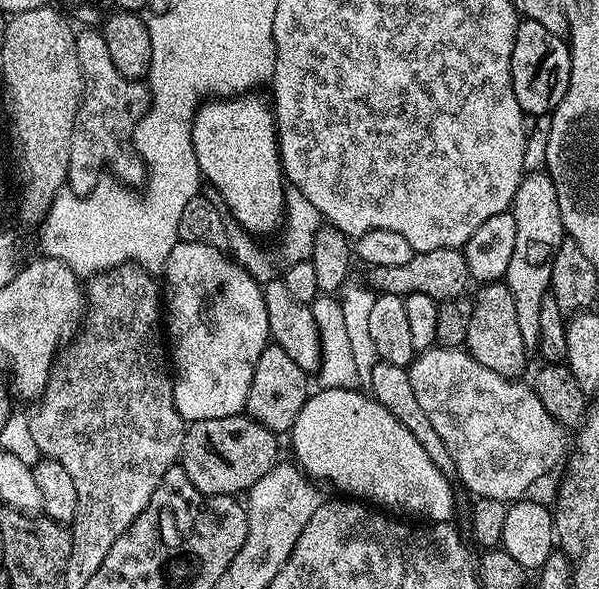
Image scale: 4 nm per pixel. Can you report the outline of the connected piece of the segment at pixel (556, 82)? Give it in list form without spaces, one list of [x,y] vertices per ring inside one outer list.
[[[520,21],[513,40],[511,57],[511,83],[513,96],[521,104],[524,115],[550,115],[561,104],[569,88],[571,75],[571,48],[560,35],[549,32],[549,28],[536,22]]]

